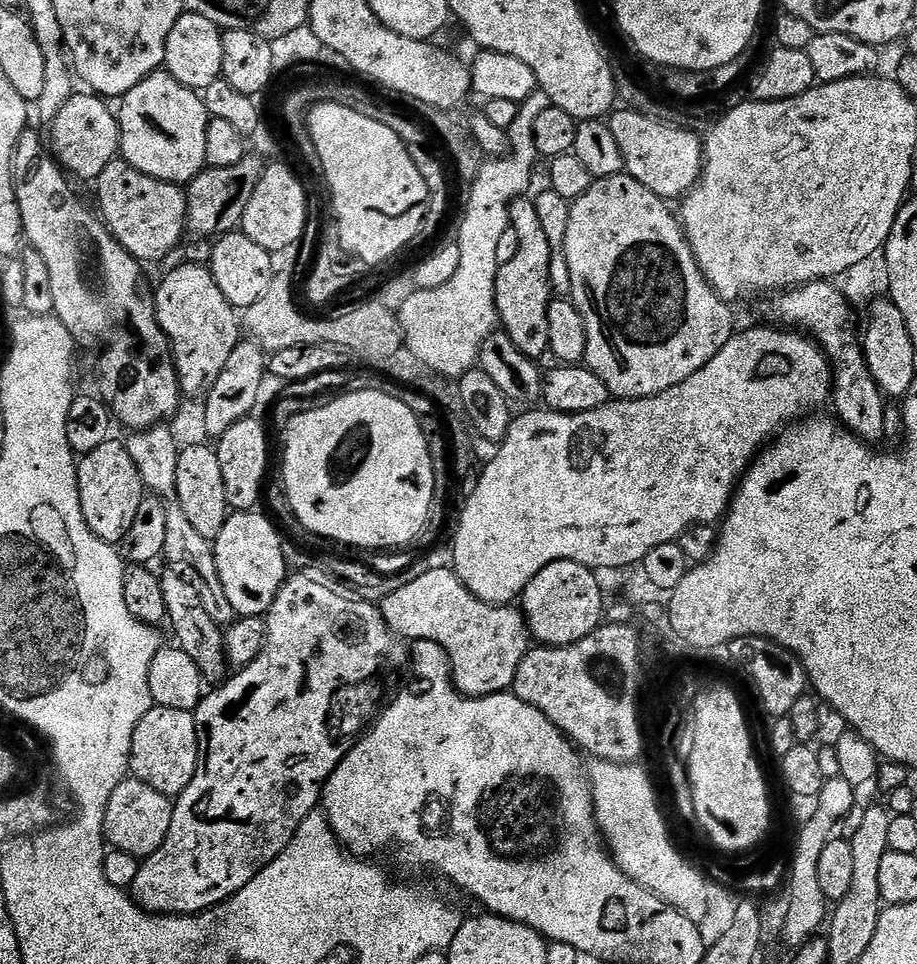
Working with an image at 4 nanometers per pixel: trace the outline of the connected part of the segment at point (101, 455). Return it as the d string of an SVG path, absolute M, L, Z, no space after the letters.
M109 438L98 450L90 450L90 454L79 457L76 465L78 478L78 494L82 502L82 518L86 518L86 526L100 540L116 546L130 530L130 522L134 522L138 514L138 506L142 506L146 489L138 474L138 466L134 466L134 458L130 458L127 447L116 438Z

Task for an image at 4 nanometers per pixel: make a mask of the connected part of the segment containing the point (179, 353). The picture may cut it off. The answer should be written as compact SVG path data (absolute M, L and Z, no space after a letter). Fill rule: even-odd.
M187 262L165 274L164 281L154 291L154 299L156 317L176 356L181 393L185 397L207 396L214 382L218 382L218 374L222 374L230 354L234 354L234 346L242 339L242 320L236 317L237 309L218 290L211 267Z

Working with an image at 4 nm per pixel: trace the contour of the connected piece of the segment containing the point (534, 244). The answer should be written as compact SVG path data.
M518 198L512 203L510 210L510 227L518 230L518 250L514 259L500 265L496 275L496 315L499 327L526 354L530 359L539 361L549 355L550 326L548 325L548 307L552 301L552 287L550 286L550 241L542 230L542 221L538 219L538 210L535 203L528 198Z

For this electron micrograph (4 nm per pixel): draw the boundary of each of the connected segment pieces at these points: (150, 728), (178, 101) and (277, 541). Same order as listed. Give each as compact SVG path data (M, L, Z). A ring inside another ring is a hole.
M153 706L146 714L146 718L138 722L138 730L134 730L128 759L131 775L146 782L146 786L154 786L158 794L175 798L186 790L186 786L190 786L197 766L198 730L195 715L186 710Z
M166 70L150 74L119 101L120 156L150 178L187 185L206 165L206 130L210 119L203 95L182 86Z
M260 510L232 512L222 526L222 534L218 534L214 541L218 578L222 578L222 590L226 590L226 599L230 606L234 606L237 617L267 617L274 598L278 598L278 590L282 590L285 580L290 575L290 569L283 560L282 545L285 541L285 537L280 536L279 530L272 525L271 518L263 516Z

